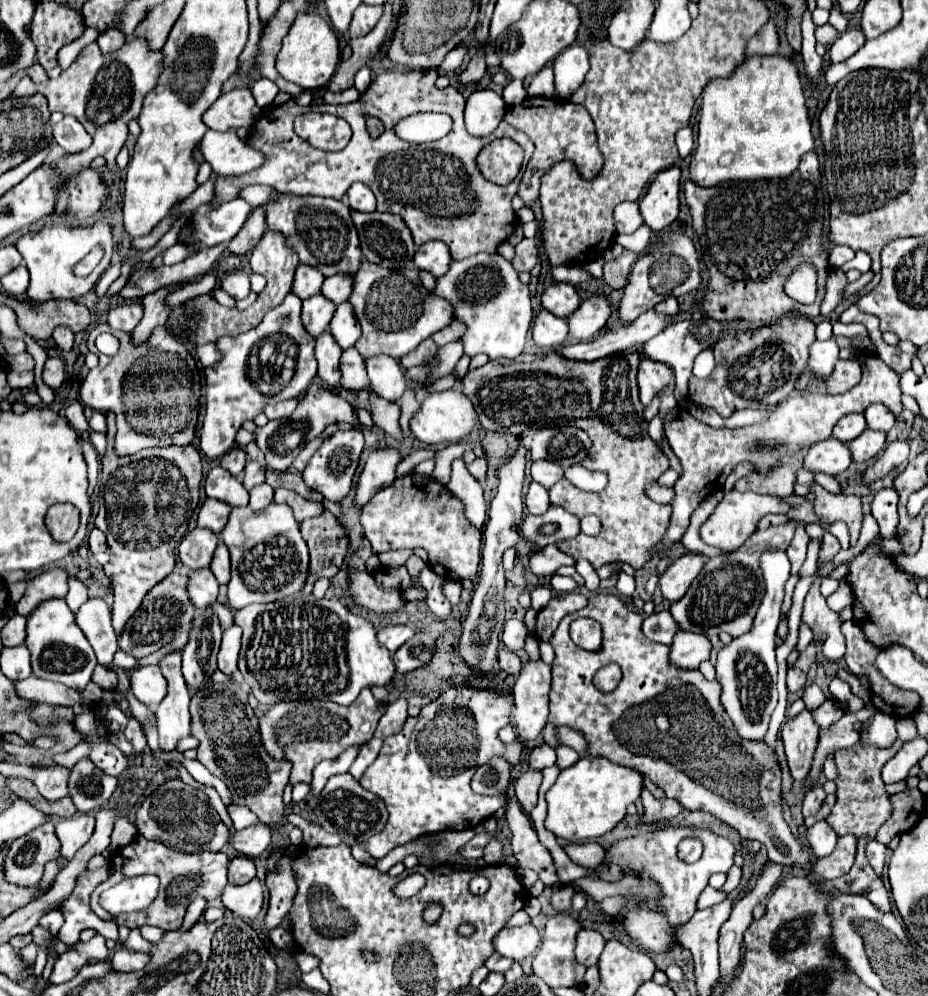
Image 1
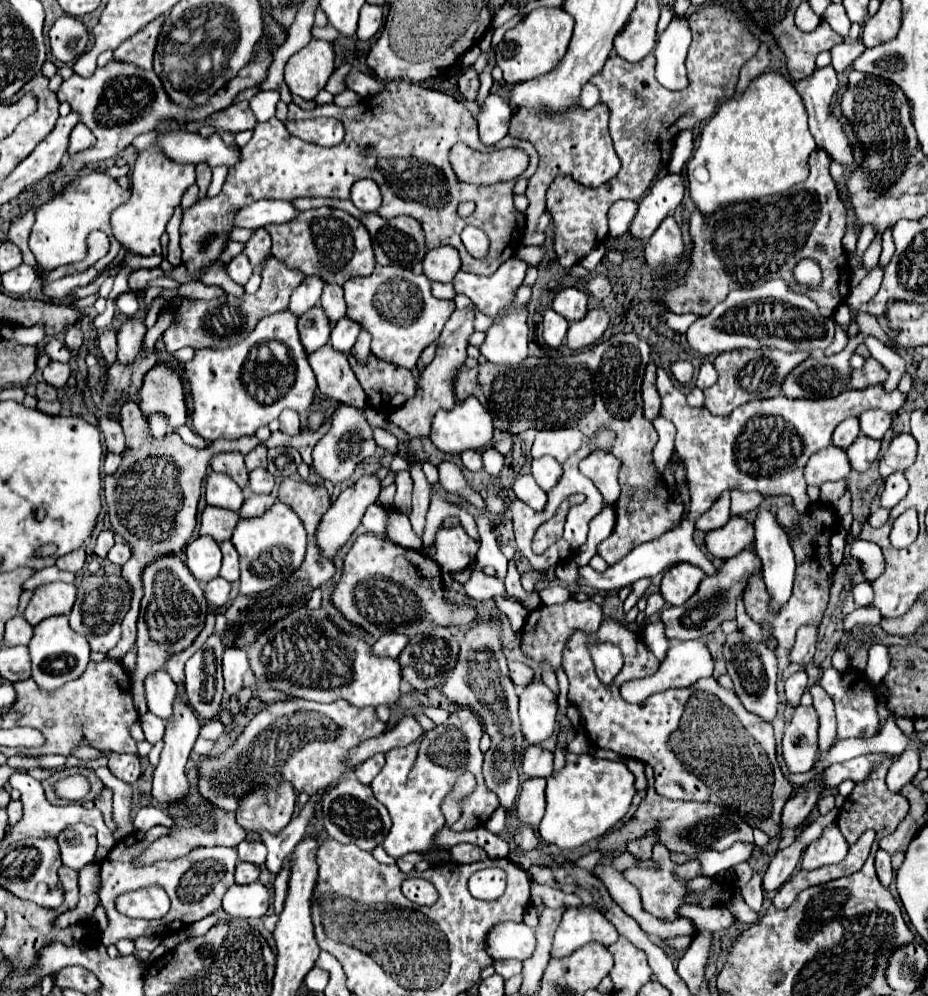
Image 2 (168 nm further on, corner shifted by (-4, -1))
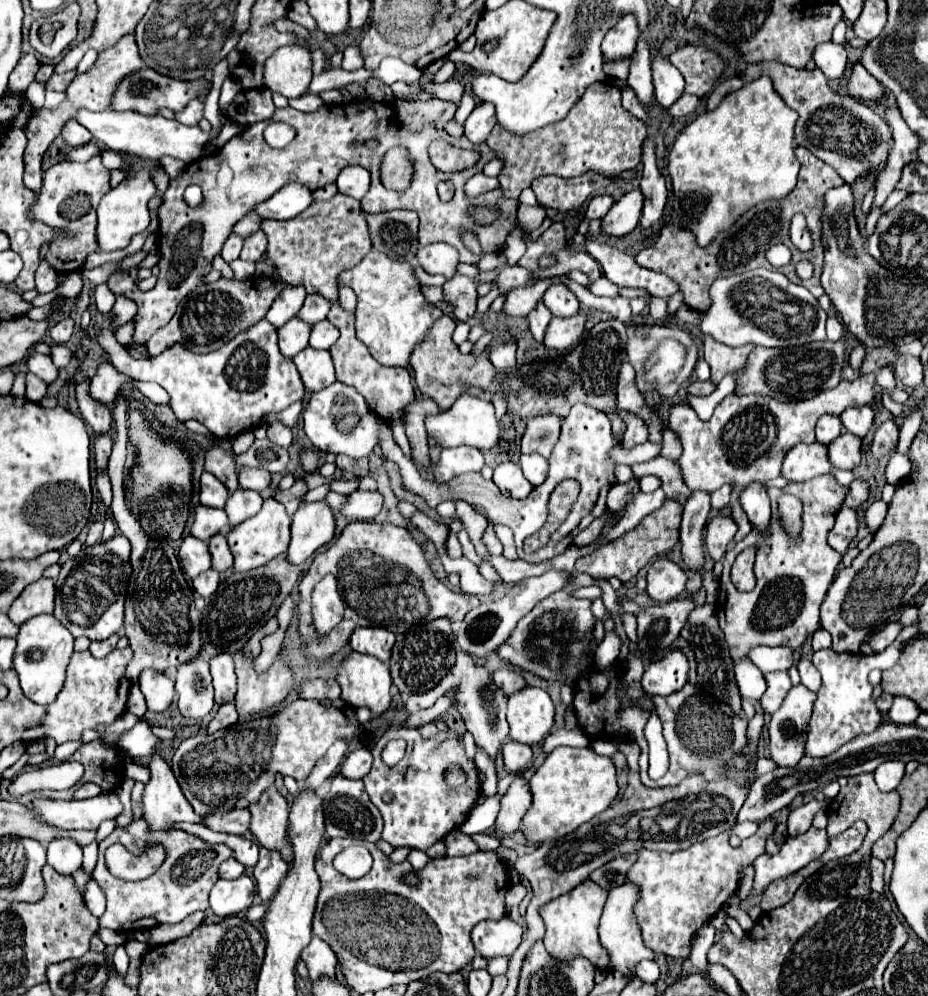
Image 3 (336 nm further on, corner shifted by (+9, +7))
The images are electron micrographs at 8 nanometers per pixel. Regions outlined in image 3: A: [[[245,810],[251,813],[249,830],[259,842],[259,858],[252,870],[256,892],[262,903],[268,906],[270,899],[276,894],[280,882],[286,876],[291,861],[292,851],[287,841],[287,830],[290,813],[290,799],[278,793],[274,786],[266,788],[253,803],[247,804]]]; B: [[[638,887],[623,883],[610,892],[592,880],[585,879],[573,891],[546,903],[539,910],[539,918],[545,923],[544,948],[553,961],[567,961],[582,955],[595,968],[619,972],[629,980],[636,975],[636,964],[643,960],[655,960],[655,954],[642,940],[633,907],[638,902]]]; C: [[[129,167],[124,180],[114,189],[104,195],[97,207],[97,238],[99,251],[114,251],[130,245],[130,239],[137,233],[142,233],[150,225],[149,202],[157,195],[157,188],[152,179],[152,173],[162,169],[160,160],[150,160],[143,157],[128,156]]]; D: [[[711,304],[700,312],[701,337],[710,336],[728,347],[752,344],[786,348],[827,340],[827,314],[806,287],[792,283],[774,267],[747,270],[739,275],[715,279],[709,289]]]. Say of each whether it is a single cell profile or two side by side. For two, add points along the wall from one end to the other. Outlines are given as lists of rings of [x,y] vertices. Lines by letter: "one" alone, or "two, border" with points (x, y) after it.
A: two, border (259, 846), (275, 848), (288, 864)
B: two, border (608, 892), (598, 922), (598, 939), (606, 951), (610, 970)
C: one
D: one

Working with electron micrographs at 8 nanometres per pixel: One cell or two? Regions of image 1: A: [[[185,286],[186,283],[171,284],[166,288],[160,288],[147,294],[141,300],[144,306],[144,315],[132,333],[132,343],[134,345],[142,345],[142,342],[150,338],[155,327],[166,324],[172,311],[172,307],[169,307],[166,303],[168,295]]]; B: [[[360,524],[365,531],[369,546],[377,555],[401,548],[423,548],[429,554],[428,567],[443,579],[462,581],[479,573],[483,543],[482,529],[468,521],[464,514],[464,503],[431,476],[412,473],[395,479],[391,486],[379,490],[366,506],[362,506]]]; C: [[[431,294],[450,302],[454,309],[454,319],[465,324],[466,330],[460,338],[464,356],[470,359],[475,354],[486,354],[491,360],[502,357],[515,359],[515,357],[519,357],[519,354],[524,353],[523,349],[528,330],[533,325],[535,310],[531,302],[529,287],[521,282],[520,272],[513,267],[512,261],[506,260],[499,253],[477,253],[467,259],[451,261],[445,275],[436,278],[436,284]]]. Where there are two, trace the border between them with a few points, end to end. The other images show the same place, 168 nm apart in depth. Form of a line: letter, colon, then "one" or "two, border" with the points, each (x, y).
A: one
B: one
C: one

